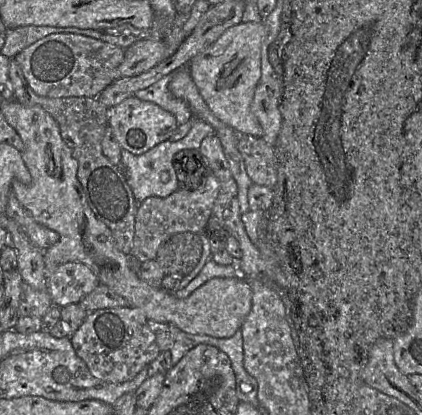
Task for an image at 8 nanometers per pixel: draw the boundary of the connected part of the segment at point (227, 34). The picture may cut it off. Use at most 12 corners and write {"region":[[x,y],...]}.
{"region":[[263,22],[239,23],[187,65],[212,113],[262,138],[251,110]]}

